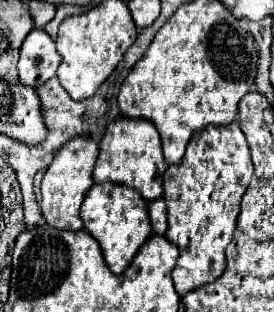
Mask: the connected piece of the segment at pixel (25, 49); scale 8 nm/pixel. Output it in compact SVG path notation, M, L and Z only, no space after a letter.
M33 29L21 47L19 79L35 89L55 75L59 63L61 55L55 49L55 41L43 29Z

